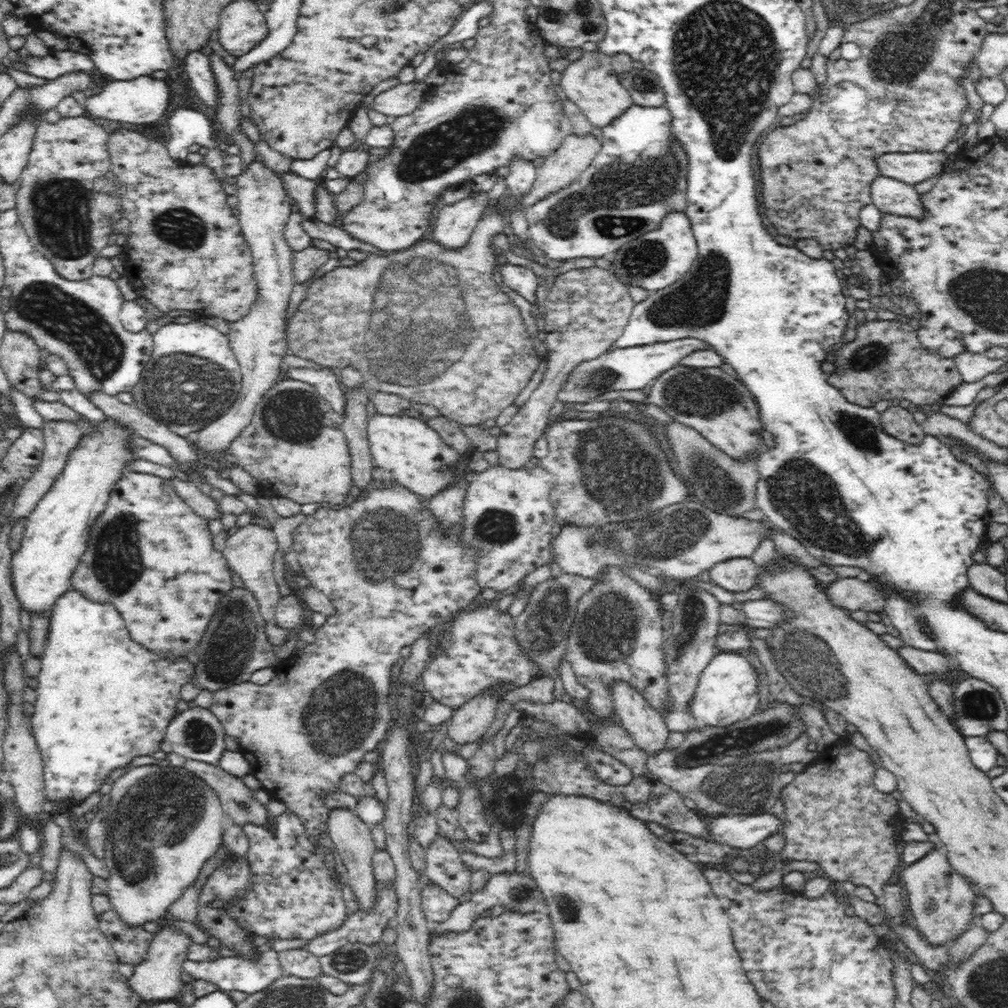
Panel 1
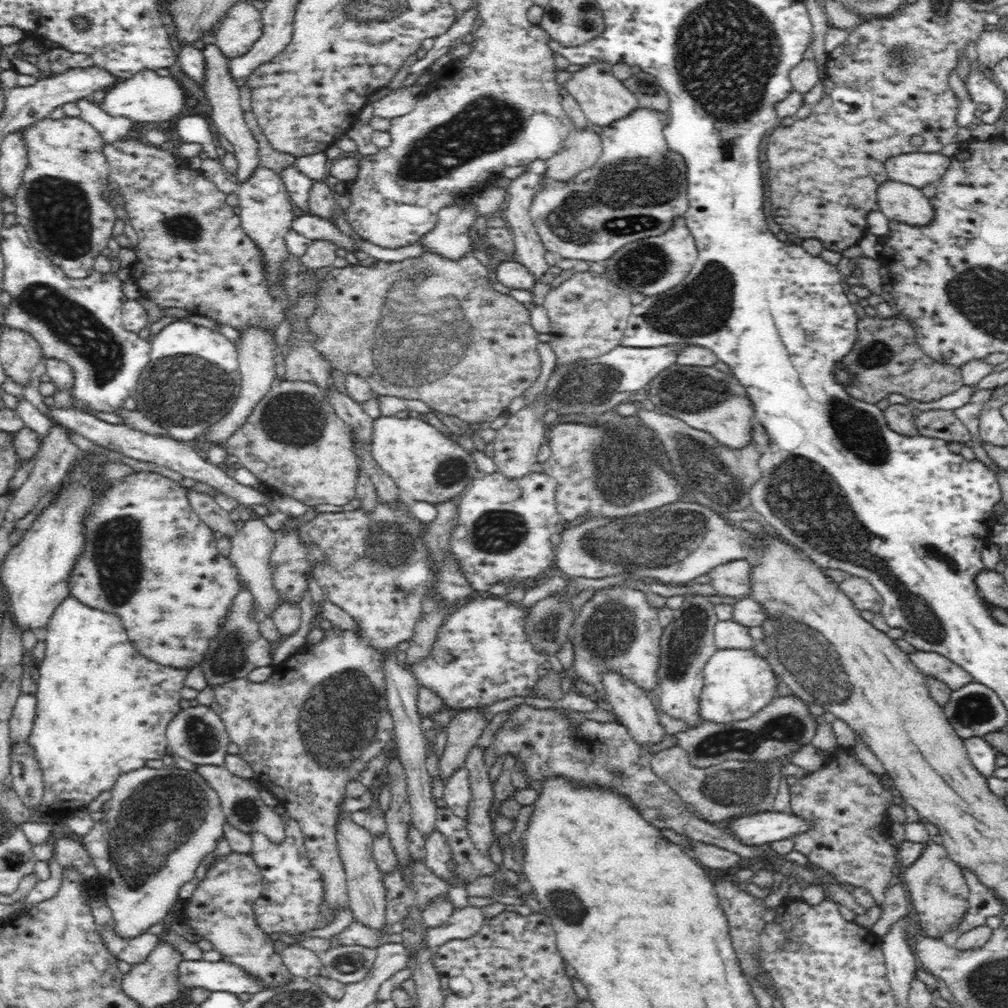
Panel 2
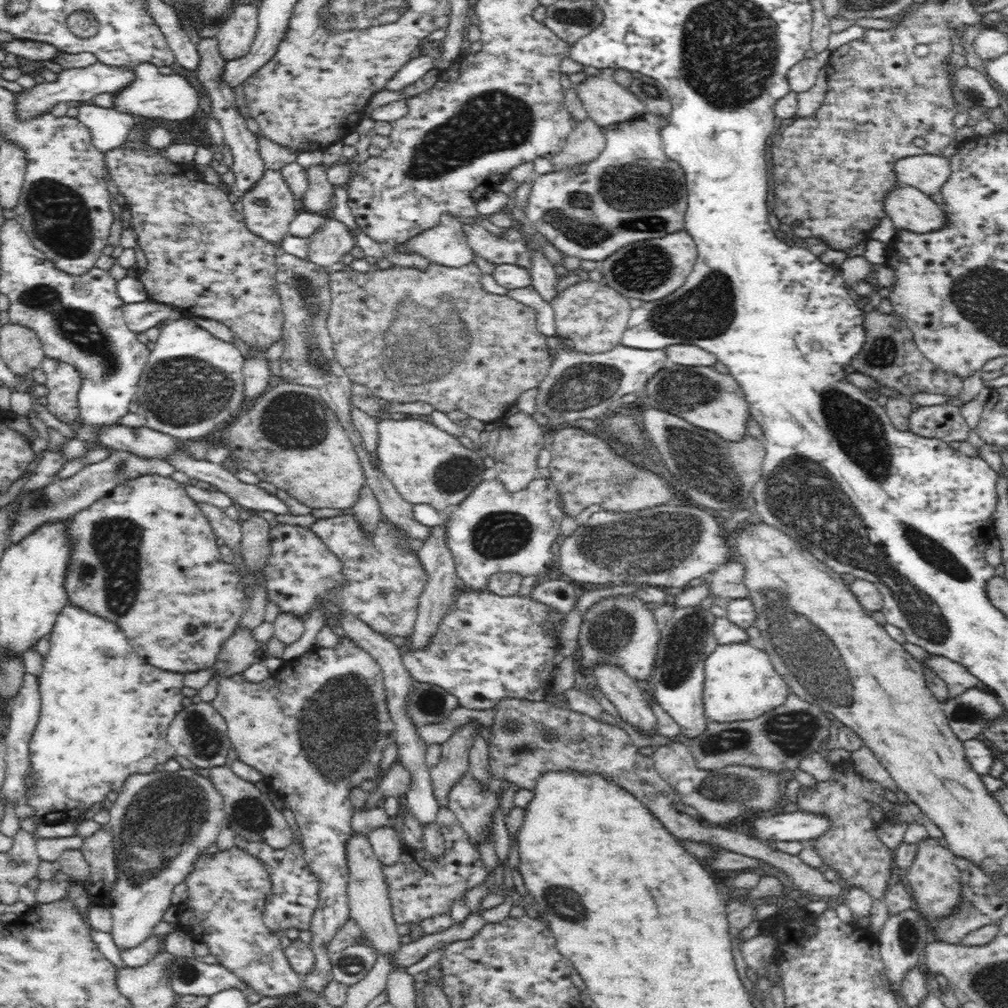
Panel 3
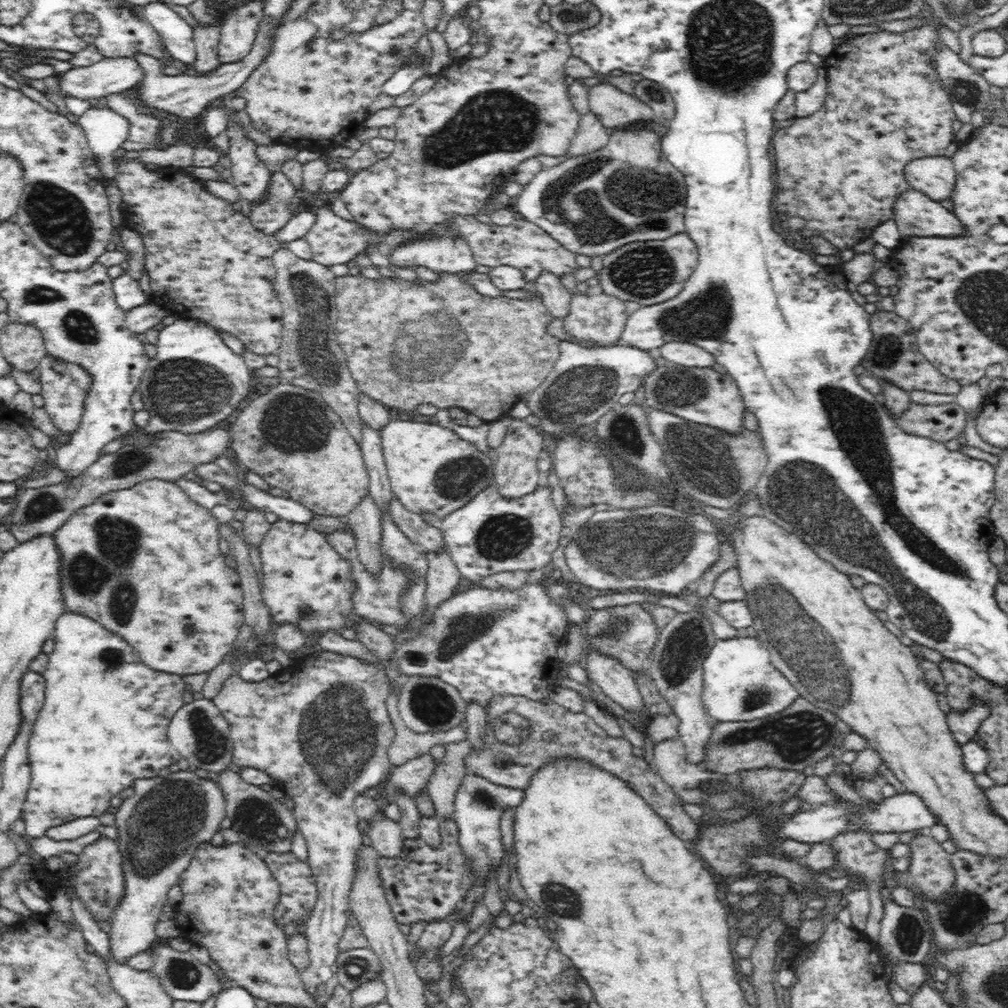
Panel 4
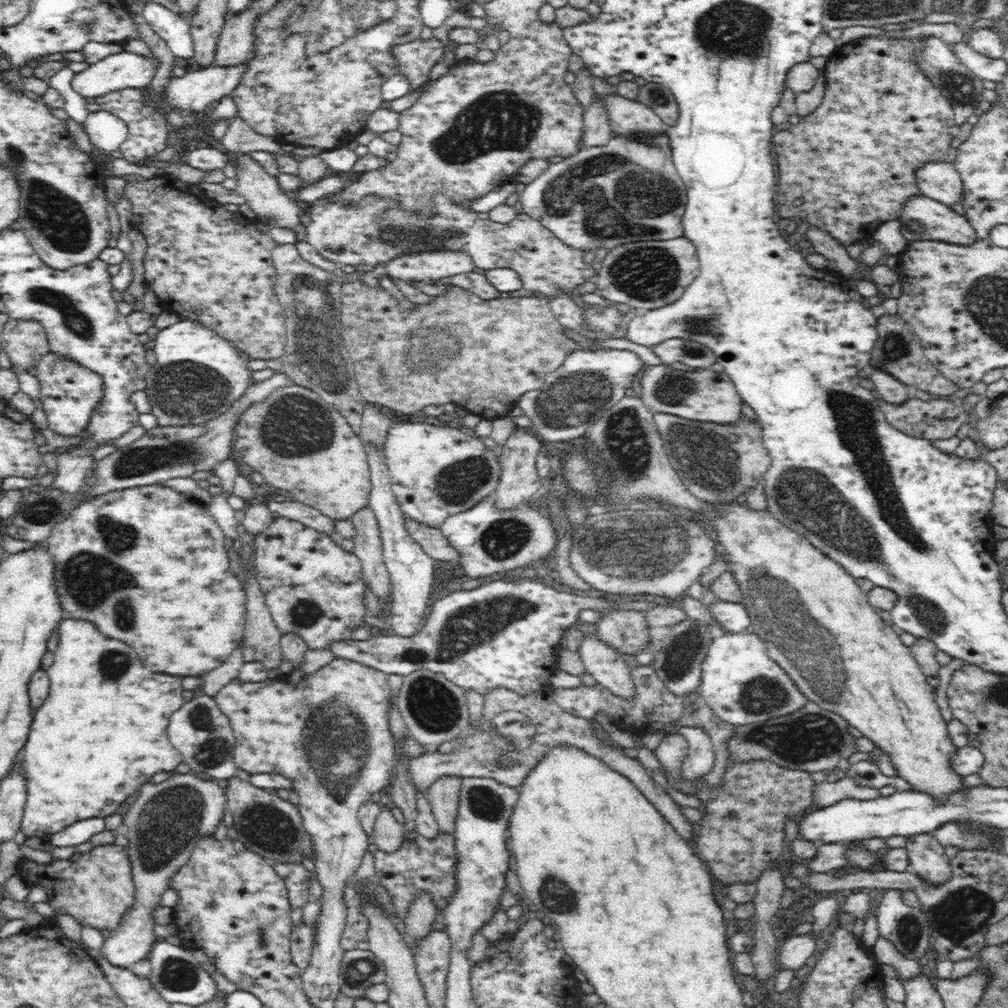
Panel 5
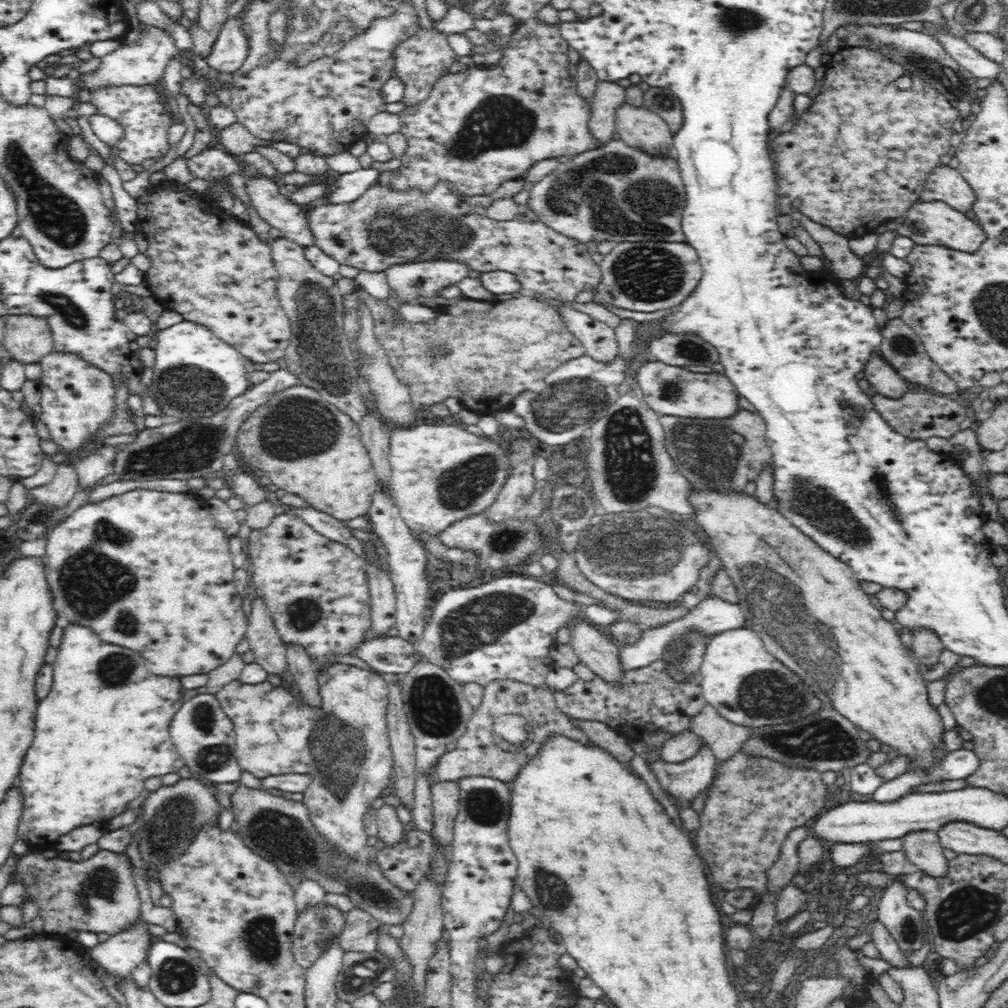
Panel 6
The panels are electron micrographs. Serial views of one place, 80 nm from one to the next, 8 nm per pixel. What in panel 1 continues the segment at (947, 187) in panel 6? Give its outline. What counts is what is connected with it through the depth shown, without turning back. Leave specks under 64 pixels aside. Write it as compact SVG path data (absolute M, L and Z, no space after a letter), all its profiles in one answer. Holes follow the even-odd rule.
M915 150L908 153L886 153L875 158L879 174L914 186L932 176L940 175L947 166L947 154Z

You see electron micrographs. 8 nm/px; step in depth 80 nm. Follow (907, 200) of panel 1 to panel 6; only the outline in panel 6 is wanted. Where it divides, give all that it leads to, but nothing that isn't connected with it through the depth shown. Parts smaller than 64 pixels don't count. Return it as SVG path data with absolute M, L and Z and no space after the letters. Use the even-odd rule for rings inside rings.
M916 201L905 213L904 222L895 227L900 235L907 236L915 244L940 245L968 253L976 252L986 238L978 223L972 222L964 213L942 201Z

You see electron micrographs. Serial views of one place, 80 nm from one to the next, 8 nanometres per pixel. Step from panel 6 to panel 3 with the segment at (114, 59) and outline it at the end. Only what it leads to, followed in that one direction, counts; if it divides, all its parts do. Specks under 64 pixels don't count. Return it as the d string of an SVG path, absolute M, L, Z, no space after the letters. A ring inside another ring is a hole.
M100 62L87 68L63 70L54 82L36 83L34 87L15 93L15 113L20 120L30 120L30 118L40 116L44 112L51 112L52 108L60 102L72 104L78 101L86 103L87 100L93 99L94 96L102 94L102 92L117 93L122 90L122 87L128 86L128 83L134 82L134 78L136 78L136 70L134 69L108 67Z

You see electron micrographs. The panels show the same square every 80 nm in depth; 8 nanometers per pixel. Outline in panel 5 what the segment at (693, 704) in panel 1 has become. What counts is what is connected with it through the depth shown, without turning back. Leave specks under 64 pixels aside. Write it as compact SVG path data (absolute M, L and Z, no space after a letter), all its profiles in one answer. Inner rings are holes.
M746 630L740 633L715 634L708 654L702 661L702 676L698 692L701 703L708 705L718 718L733 725L752 724L752 722L778 718L802 708L807 703L802 692L794 686L794 681L768 656L766 642L756 633L748 633Z

